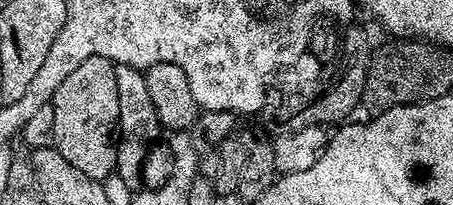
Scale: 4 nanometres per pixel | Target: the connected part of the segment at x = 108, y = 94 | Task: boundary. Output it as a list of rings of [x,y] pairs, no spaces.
[[[94,55],[65,81],[57,89],[50,104],[53,109],[53,137],[52,144],[73,169],[81,169],[85,177],[104,180],[108,174],[115,170],[115,144],[113,136],[117,131],[119,114],[117,113],[117,77],[115,76],[116,64],[110,59]]]

